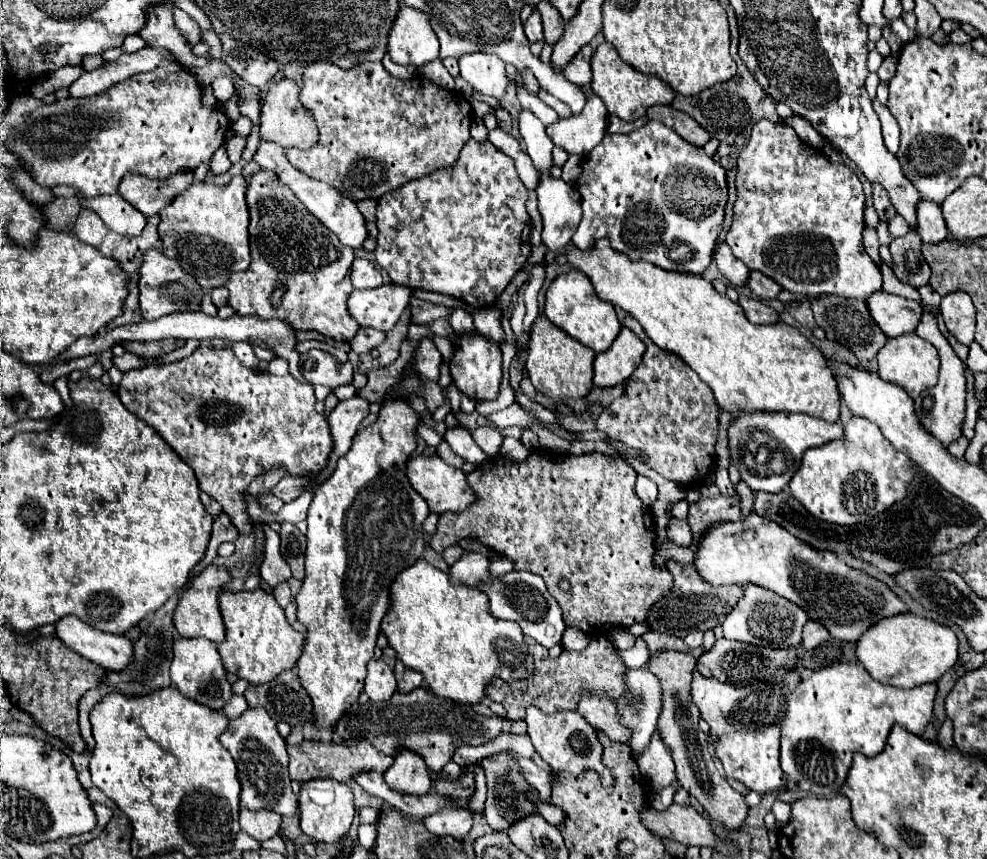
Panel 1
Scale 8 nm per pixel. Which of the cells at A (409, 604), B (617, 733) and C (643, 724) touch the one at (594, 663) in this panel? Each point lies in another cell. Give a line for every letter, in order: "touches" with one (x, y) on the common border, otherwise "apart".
A: touches (507, 681)
B: touches (592, 693)
C: touches (625, 684)

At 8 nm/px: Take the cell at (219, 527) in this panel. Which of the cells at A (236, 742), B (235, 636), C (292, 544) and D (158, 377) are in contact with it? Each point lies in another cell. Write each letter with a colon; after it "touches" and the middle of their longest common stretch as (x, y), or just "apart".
A: apart
B: apart
C: apart
D: touches (231, 522)

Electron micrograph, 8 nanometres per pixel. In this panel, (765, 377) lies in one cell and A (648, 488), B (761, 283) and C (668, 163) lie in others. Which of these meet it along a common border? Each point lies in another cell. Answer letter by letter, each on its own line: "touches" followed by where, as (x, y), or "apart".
A: apart
B: apart
C: touches (633, 260)

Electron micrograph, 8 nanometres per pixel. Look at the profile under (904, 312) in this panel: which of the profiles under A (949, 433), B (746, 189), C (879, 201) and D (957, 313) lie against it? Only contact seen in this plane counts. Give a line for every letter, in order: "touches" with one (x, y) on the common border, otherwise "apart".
A: touches (920, 319)
B: touches (872, 293)
C: apart
D: apart

